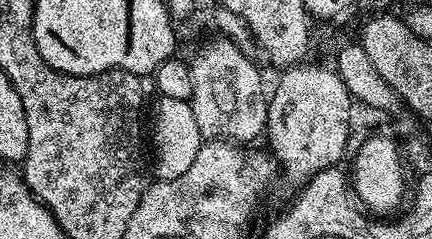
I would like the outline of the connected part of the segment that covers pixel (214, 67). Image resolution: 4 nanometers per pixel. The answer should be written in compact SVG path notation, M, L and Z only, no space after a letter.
M215 37L208 45L203 45L196 55L195 61L190 62L193 75L193 95L191 106L193 116L197 118L197 127L205 139L218 139L232 143L247 143L254 137L262 138L267 127L268 94L263 93L263 77L259 69L243 54L243 49L235 41L227 37Z

